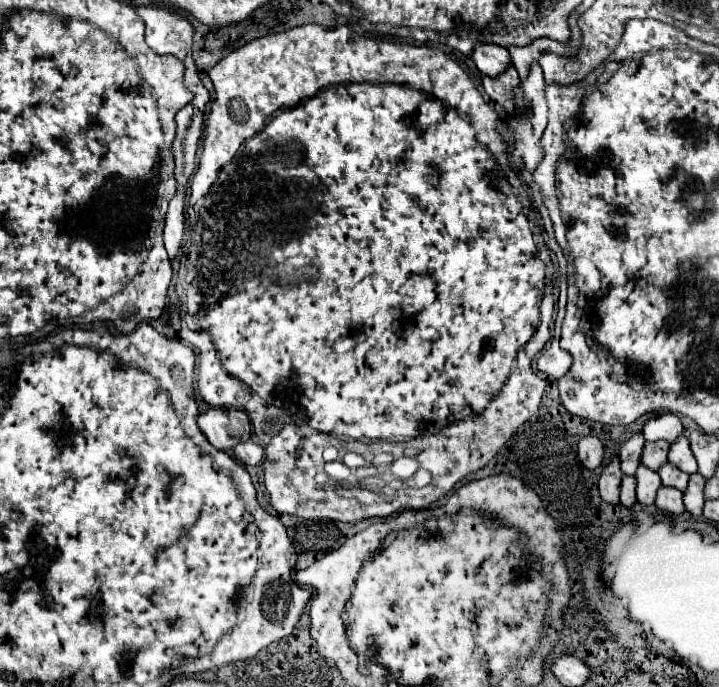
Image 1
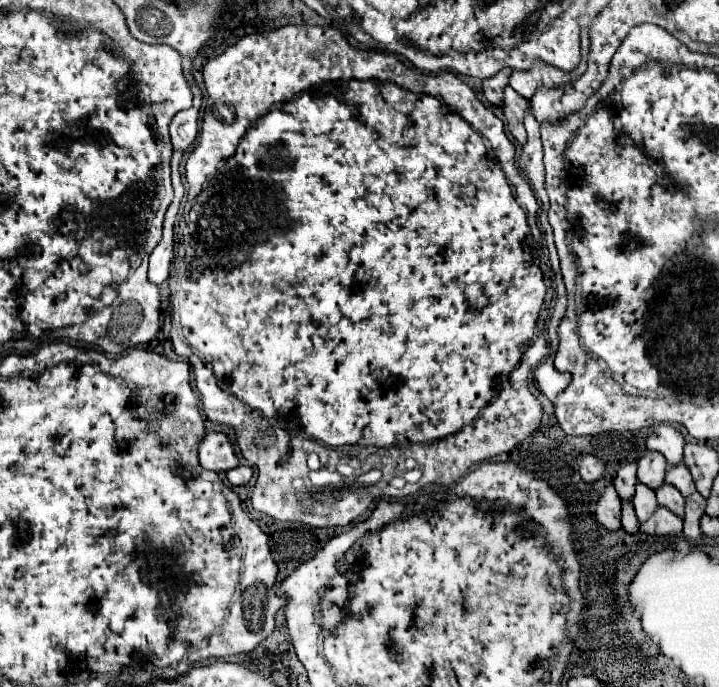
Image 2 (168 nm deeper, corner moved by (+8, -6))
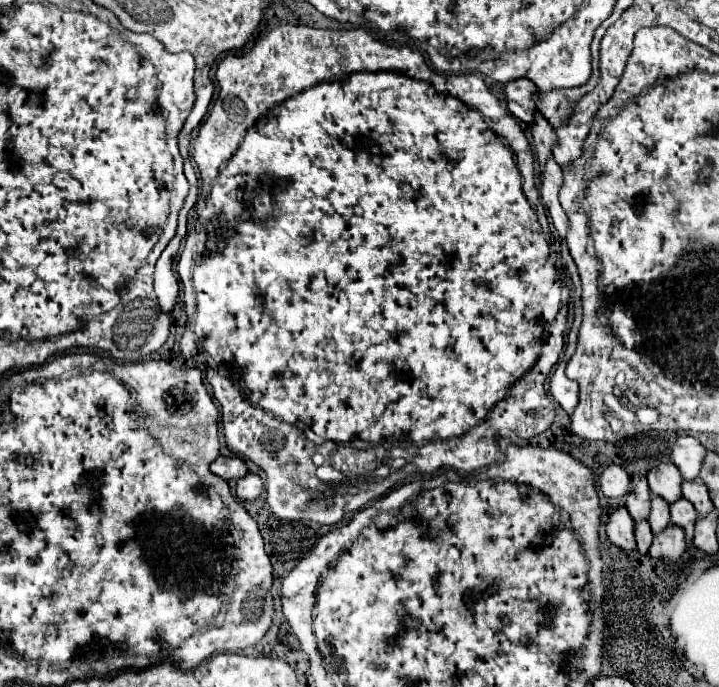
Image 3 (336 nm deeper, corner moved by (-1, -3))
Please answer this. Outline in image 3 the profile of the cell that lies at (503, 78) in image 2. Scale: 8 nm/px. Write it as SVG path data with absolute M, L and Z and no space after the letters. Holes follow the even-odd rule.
M518 79L514 83L508 83L504 89L510 113L526 125L530 125L530 121L534 119L534 109L538 109L534 105L534 93L536 91L538 91L536 85L530 83L528 79Z

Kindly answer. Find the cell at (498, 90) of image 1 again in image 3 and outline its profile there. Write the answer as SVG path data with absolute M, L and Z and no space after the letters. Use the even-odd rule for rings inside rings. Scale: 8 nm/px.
M536 113L530 133L532 133L532 139L534 139L532 143L534 143L534 151L538 155L538 161L540 161L540 165L544 165L548 161L548 157L552 155L554 131L552 131L550 123L540 113Z

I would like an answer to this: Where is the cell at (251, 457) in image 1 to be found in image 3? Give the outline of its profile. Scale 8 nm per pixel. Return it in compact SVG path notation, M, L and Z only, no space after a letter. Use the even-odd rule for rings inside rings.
M248 473L246 477L236 481L236 495L240 501L254 501L260 497L262 491L264 491L262 479L254 473Z

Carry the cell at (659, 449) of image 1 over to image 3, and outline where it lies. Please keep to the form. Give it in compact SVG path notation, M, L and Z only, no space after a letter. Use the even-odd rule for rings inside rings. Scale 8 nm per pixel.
M660 463L648 473L648 485L652 495L662 497L668 503L676 503L682 497L682 475L674 463Z

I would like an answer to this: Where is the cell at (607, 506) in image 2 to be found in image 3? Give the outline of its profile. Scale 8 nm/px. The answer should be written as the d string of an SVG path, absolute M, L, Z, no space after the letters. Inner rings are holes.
M618 507L606 525L606 535L608 539L624 549L624 551L634 551L636 549L636 539L634 539L634 521L630 519L630 513L626 507Z

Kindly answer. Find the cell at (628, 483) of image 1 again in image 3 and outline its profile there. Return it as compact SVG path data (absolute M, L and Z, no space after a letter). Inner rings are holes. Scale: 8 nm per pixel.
M640 521L636 523L636 541L638 541L638 553L646 555L650 545L652 545L652 529L648 525L648 521Z

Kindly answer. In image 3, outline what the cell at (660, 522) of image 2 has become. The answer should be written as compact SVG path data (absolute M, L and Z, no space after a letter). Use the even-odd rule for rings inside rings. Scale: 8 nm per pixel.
M670 525L662 533L654 535L652 547L650 547L650 557L660 559L664 563L676 563L686 551L686 541L684 541L684 531L676 525Z

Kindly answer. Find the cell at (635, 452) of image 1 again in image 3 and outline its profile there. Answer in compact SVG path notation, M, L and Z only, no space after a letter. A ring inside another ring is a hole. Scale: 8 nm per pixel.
M642 477L638 481L638 485L634 487L634 491L630 491L626 495L626 501L624 501L630 517L634 519L634 523L646 519L650 515L650 489L648 489L648 483L646 483L646 477Z

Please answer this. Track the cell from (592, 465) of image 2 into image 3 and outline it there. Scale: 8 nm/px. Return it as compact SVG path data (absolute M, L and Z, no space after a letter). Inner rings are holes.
M618 465L604 467L600 475L600 491L610 499L622 499L630 491L628 473Z

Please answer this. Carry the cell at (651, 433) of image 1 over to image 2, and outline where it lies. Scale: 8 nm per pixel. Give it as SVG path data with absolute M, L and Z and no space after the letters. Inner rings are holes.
M657 424L653 426L651 434L647 436L647 448L661 452L667 458L669 466L675 466L679 462L683 462L683 446L685 440L681 436L681 432L669 424Z

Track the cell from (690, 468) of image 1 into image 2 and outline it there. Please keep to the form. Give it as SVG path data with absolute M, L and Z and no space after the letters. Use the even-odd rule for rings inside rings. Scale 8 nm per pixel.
M677 464L677 466L673 466L673 468L667 468L665 482L667 482L667 484L673 484L683 496L689 496L689 494L695 490L695 484L693 484L693 480L691 480L691 472L687 470L685 464Z

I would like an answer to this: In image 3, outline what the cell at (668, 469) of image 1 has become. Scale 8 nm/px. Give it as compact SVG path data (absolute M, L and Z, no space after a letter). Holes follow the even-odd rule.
M680 499L676 503L670 505L670 513L672 513L672 525L678 525L684 529L686 533L686 547L692 547L692 531L694 531L694 523L698 519L698 513L694 509L694 505L690 505L690 501Z

